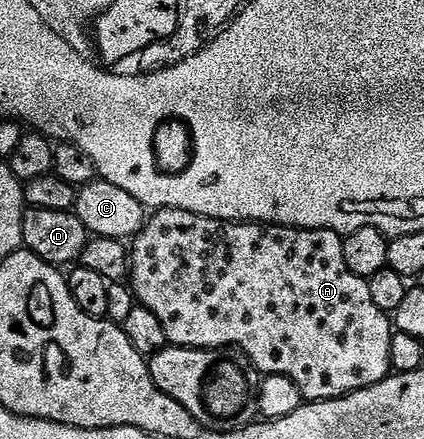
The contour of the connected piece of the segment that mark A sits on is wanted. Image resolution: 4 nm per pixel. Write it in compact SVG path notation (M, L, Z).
M162 208L153 211L147 217L142 231L137 232L130 244L132 271L130 287L133 296L143 307L149 308L162 322L162 330L166 330L169 345L178 348L214 348L228 350L228 347L241 348L248 355L247 363L270 376L285 376L298 386L301 397L305 401L337 400L340 396L348 396L363 388L382 382L392 372L390 362L390 342L394 331L393 321L389 313L378 310L370 298L370 286L367 279L354 274L346 266L344 257L344 236L339 232L322 230L321 228L281 228L255 222L229 222L227 220L211 220L186 210Z

